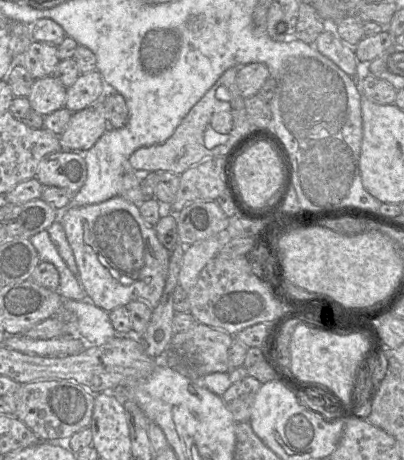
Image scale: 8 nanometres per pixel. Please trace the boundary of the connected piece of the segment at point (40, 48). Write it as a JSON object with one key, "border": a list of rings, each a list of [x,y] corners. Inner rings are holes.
{"border":[[[34,41],[18,56],[18,64],[22,65],[34,79],[52,75],[60,62],[57,46]]]}

